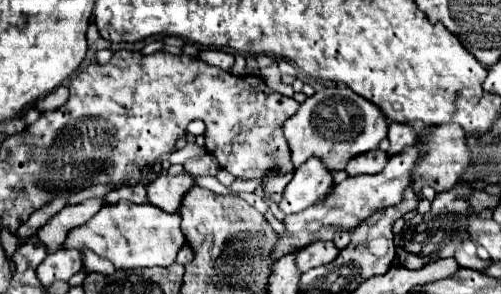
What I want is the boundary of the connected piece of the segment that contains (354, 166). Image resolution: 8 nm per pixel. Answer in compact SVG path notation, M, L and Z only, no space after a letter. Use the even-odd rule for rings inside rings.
M377 147L373 151L367 151L367 153L351 159L351 163L347 163L345 171L347 171L347 175L363 175L363 173L373 175L373 173L381 171L385 167L385 163L387 163L387 155L385 155L385 151L381 151Z

